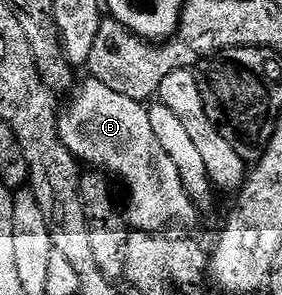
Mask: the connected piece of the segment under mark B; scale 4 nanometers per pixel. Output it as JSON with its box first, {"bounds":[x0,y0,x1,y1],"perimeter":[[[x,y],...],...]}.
{"bounds":[57,78,198,234],"perimeter":[[[85,78],[80,84],[72,89],[69,105],[60,109],[57,118],[63,146],[82,165],[89,164],[85,166],[110,177],[118,176],[129,187],[127,219],[136,231],[161,234],[172,224],[195,223],[198,205],[187,194],[171,154],[159,146],[155,130],[151,130],[148,107],[140,100],[115,94],[98,80]]]}

